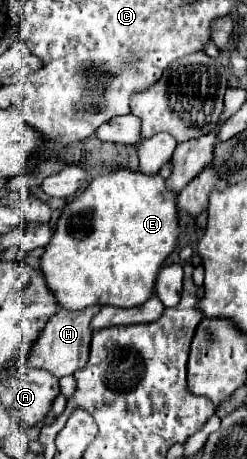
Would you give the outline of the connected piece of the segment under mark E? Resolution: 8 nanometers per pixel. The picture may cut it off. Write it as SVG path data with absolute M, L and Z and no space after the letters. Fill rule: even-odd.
M118 169L96 177L72 203L62 209L56 231L40 257L40 269L50 293L64 309L78 311L90 305L138 307L154 295L154 279L164 259L174 251L178 235L176 195L166 189L164 179L142 171Z

